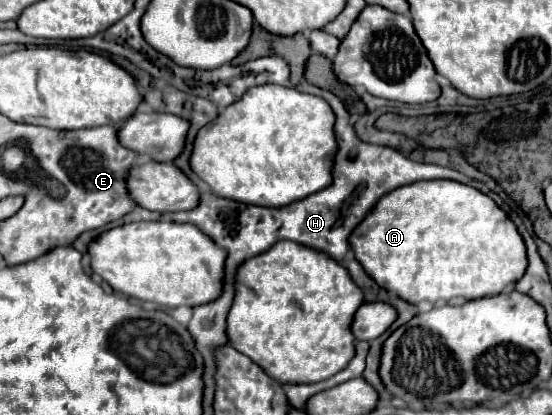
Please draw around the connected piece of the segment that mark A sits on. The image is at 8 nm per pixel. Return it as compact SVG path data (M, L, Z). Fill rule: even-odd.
M417 181L397 187L383 195L379 203L349 235L349 245L365 273L383 289L397 293L403 301L449 301L453 297L479 299L491 297L513 285L527 269L527 253L513 221L495 205L495 201L475 187L457 181Z

